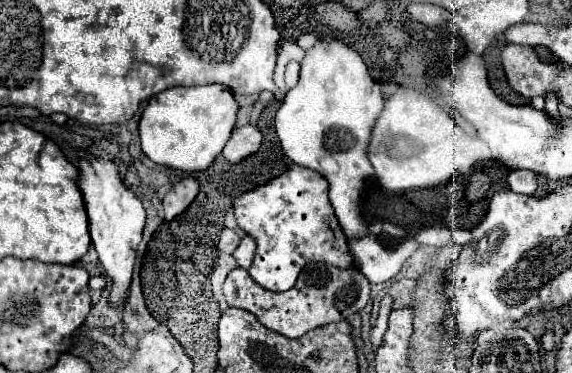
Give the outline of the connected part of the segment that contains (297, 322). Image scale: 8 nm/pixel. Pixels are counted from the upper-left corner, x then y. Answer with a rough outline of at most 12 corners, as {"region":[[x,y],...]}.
{"region":[[309,264],[287,292],[243,268],[223,292],[269,330],[301,338],[369,302],[355,270]]}

